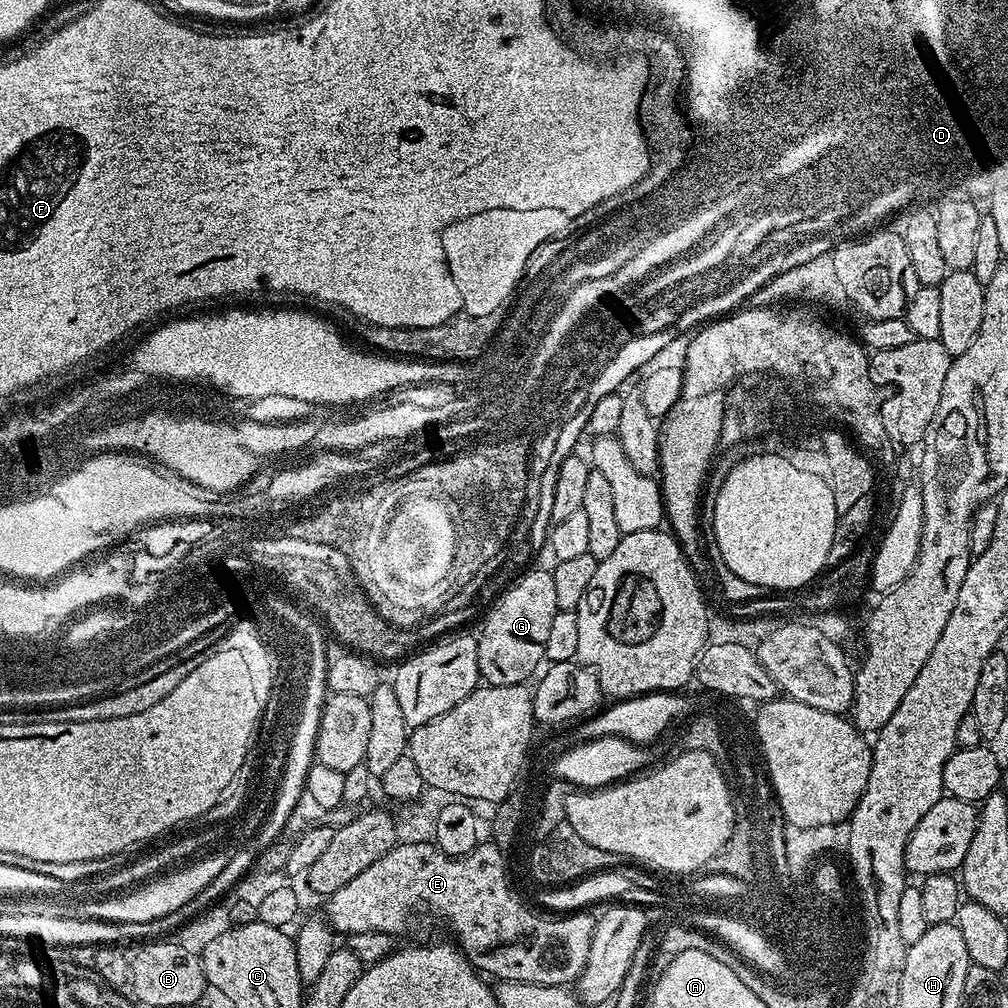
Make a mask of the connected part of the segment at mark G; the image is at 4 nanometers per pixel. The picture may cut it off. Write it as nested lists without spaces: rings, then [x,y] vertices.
[[[536,568],[525,576],[517,575],[483,613],[484,625],[476,636],[481,681],[488,686],[525,683],[527,676],[541,667],[546,637],[557,610],[551,571]]]

